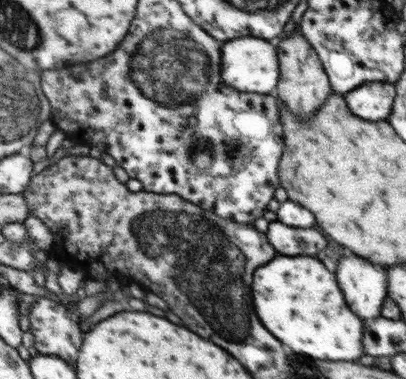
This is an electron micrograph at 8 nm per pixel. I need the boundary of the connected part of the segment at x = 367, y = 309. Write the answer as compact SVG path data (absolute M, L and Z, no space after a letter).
M340 257L338 261L338 285L346 297L348 307L362 319L378 317L384 297L388 295L386 273L376 269L362 257Z

